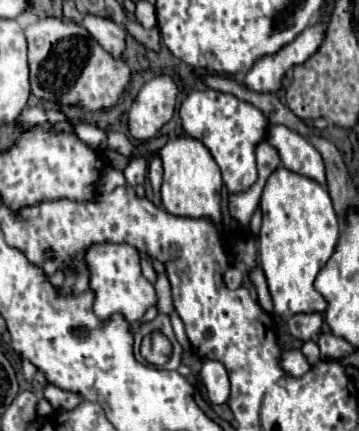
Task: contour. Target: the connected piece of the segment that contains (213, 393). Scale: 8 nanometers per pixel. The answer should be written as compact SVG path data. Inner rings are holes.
M203 361L201 381L207 389L207 397L211 403L225 403L229 399L229 373L219 361Z

